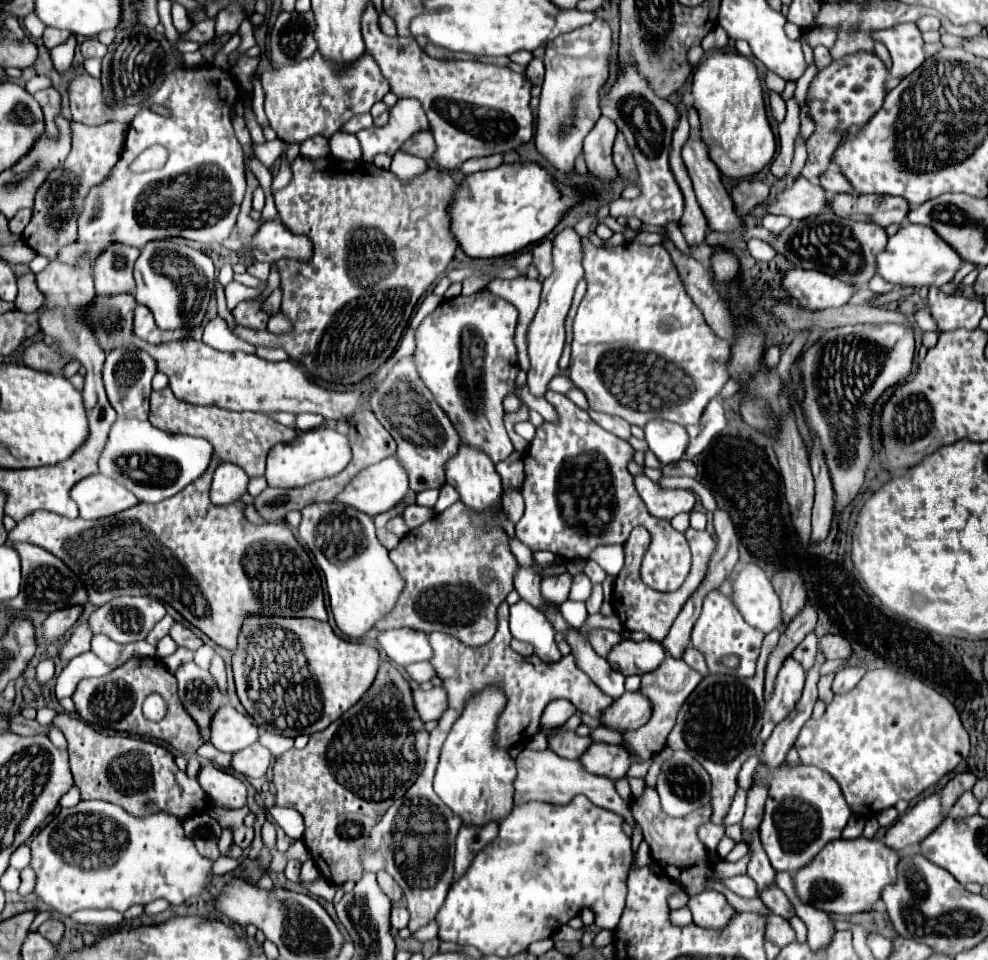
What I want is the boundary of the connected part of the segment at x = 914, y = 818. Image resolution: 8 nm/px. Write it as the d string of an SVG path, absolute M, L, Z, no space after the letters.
M940 793L928 795L908 809L900 819L896 819L896 823L888 829L884 843L896 851L904 849L906 845L916 845L930 835L946 815L948 811L942 807Z

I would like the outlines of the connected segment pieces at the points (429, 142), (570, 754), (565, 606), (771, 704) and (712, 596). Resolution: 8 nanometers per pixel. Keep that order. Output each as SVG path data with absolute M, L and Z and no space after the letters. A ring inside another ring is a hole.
M430 131L414 133L414 135L412 135L408 141L404 141L404 145L400 147L400 151L410 153L410 155L416 155L416 157L422 157L422 159L430 159L434 149L436 149L436 145L434 145L434 137L432 137Z
M548 731L546 735L548 747L564 759L580 759L580 755L584 755L584 751L592 745L590 737L578 737L576 733L558 733L556 737L552 737Z
M564 601L560 605L560 613L562 617L584 617L584 619L588 617L584 603L578 603L578 601Z
M788 657L788 661L784 661L776 677L772 695L766 699L772 723L780 723L792 713L792 707L796 707L796 701L800 701L804 679L806 679L804 669L796 661L792 661L792 657Z
M718 591L708 593L708 597L704 599L704 605L702 605L702 613L692 629L692 645L696 645L696 649L700 649L704 653L710 673L732 673L736 677L752 677L758 655L760 655L762 639L764 639L764 633L750 627L742 619L740 611L732 605L730 597L718 593ZM728 655L740 657L740 665L736 669L728 669L722 665L722 659Z

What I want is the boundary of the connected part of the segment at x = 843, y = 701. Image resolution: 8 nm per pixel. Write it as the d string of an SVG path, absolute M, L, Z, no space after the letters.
M874 669L868 671L850 693L834 695L824 715L810 719L802 727L794 747L798 749L802 765L814 765L838 781L854 815L872 817L894 807L900 799L912 801L938 783L968 755L970 741L956 707L944 695L918 677L906 677L892 669Z

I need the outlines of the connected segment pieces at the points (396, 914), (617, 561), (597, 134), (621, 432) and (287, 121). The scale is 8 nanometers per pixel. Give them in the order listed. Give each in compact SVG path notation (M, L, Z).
M394 905L392 907L392 927L394 929L406 927L408 925L408 919L410 919L410 915L408 915L408 909L406 907L402 907L402 905Z
M598 547L592 551L590 559L596 561L608 575L616 577L624 567L624 547Z
M602 115L584 139L586 165L592 173L596 173L604 181L616 177L616 167L612 163L612 145L614 145L616 131L618 131L616 123Z
M588 409L588 413L600 427L604 427L610 433L614 433L616 437L620 437L620 439L628 439L630 437L630 425L624 419L612 417L612 415L606 415L606 413L596 413L594 409Z
M314 53L310 59L278 67L260 75L266 101L264 111L270 121L270 127L276 131L278 139L286 143L302 143L316 135L330 139L346 121L356 115L368 113L376 101L390 91L388 81L384 81L376 61L364 53L350 69L332 69L320 53Z

